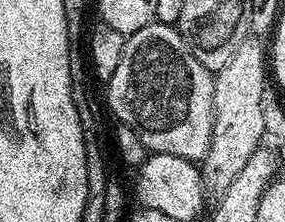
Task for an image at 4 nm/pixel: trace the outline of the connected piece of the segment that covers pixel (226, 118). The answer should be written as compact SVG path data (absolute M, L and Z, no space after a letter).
M250 35L239 44L235 55L227 65L215 73L213 78L213 134L211 147L199 163L201 181L210 194L220 195L231 187L231 183L243 171L247 159L262 148L266 140L263 125L262 94L267 85L267 49L256 36Z

